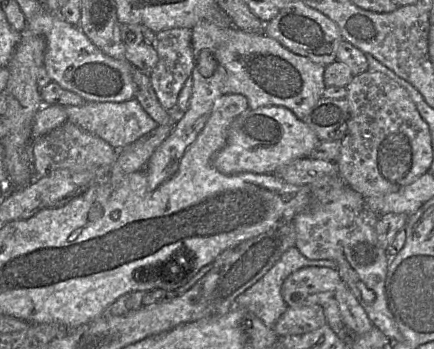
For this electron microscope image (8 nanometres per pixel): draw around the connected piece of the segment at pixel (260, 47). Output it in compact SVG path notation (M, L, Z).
M229 27L228 38L217 47L214 56L224 70L222 94L242 94L252 110L282 106L304 121L326 88L325 66L291 52L264 32L251 33Z

